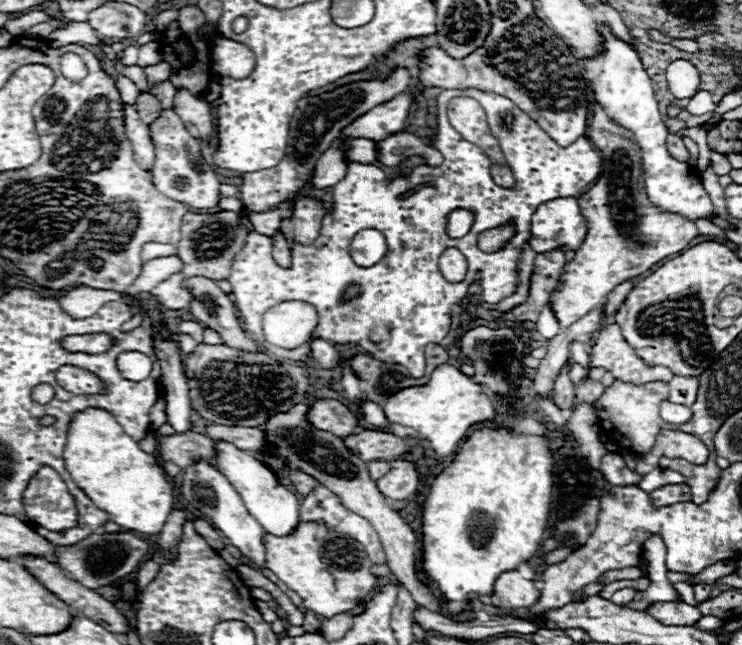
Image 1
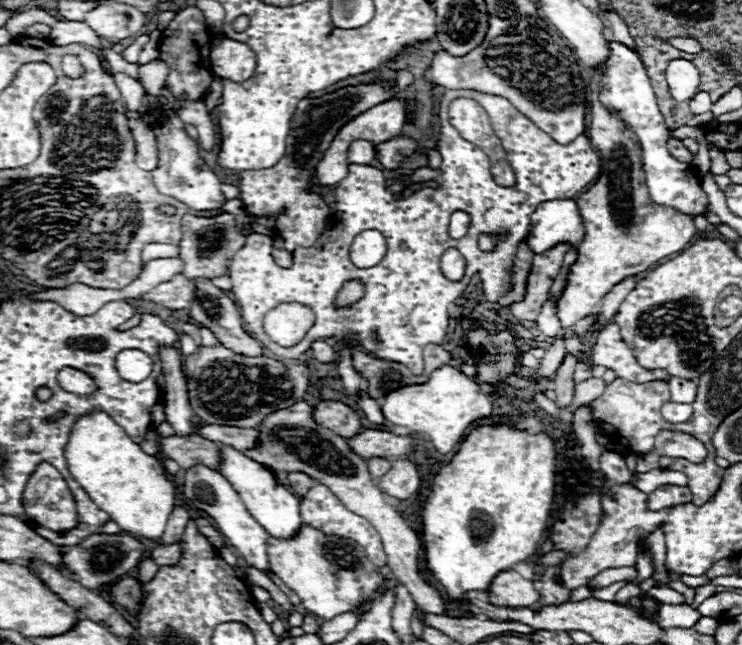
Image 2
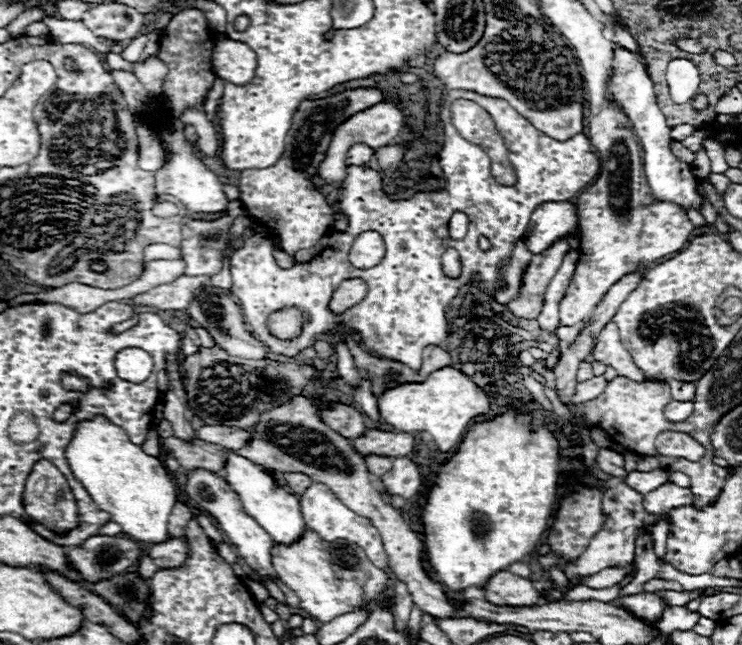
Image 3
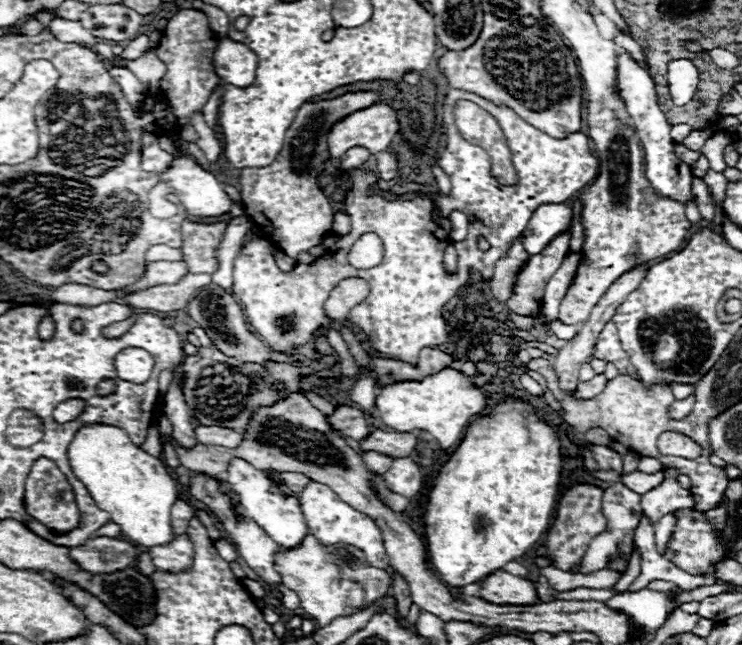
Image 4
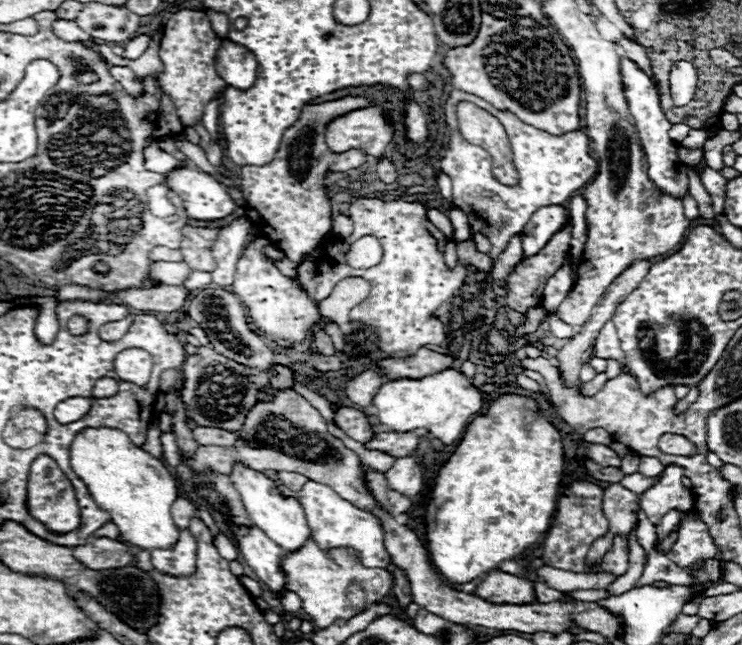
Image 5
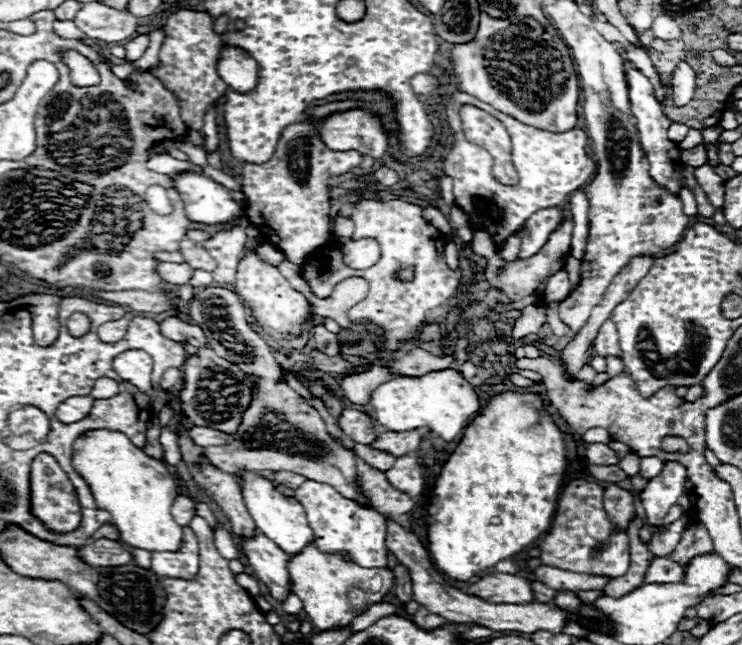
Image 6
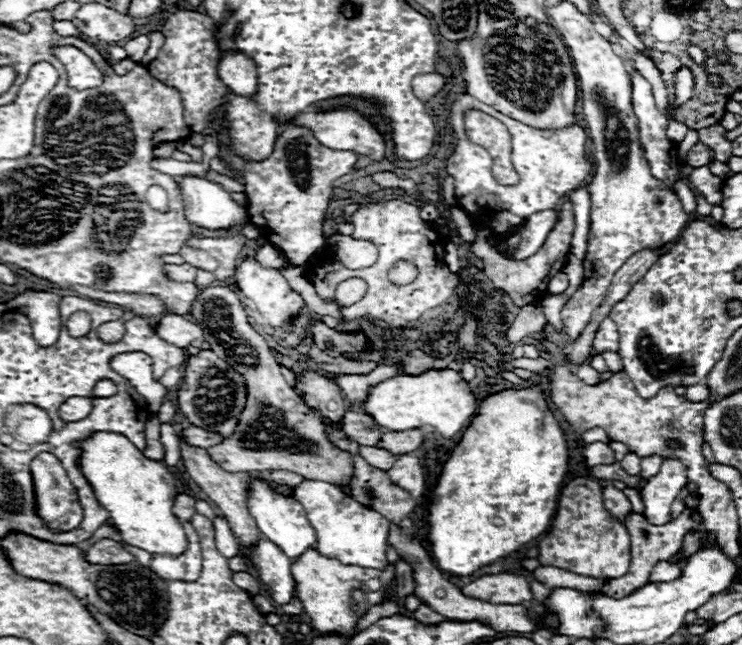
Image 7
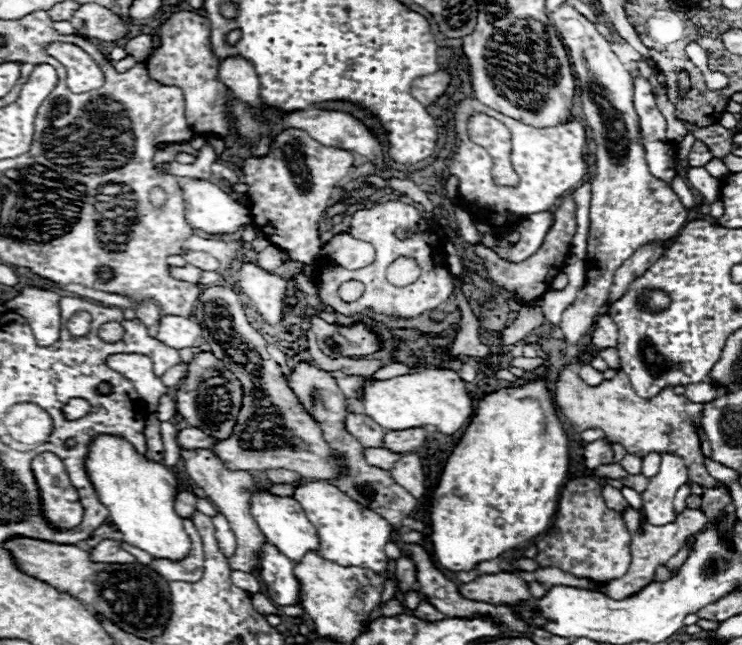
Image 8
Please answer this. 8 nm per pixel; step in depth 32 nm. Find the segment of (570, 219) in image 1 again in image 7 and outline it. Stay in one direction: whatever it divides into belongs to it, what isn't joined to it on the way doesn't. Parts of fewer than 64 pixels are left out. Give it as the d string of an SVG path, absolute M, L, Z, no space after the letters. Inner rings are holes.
M554 208L532 214L520 228L520 246L518 252L514 254L514 260L524 260L536 254L546 242L546 236L552 232L556 222L558 222L558 210Z

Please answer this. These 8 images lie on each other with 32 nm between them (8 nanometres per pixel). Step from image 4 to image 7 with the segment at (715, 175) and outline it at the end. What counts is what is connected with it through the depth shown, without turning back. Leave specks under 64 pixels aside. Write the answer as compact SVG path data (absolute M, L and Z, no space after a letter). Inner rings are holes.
M708 166L694 168L690 178L692 178L694 188L698 188L712 206L722 202L722 184L724 184L724 180L718 178L718 176L714 176Z

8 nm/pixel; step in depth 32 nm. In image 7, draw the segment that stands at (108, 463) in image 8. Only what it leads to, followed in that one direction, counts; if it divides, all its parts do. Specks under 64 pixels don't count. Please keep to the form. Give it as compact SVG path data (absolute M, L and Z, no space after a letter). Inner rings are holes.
M94 432L86 440L76 442L76 448L82 448L82 456L78 466L86 480L92 484L94 496L102 508L110 512L110 524L122 534L122 542L142 548L150 554L182 554L186 548L184 528L178 524L176 516L172 514L172 504L176 498L176 480L168 472L164 462L146 458L126 436L116 432Z

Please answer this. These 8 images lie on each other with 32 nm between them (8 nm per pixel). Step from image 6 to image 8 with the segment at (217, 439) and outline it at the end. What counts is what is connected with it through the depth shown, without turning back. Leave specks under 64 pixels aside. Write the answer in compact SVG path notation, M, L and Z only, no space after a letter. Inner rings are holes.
M184 428L178 432L178 446L180 448L210 448L218 440L200 432L200 428Z

